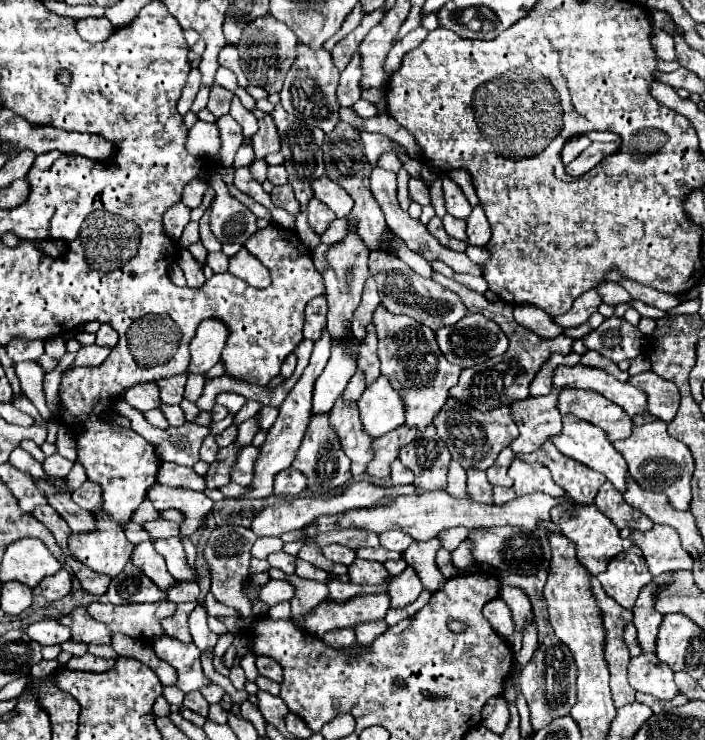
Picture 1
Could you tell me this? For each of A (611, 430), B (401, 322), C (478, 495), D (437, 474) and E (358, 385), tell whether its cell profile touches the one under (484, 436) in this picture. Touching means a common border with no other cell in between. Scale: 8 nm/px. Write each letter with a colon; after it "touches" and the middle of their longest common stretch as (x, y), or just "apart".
A: apart
B: touches (440, 410)
C: touches (477, 468)
D: touches (443, 441)
E: apart

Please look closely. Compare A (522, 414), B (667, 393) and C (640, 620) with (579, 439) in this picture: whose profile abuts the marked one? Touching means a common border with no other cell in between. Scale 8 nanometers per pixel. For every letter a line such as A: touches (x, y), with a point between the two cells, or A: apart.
A: touches (561, 429)
B: apart
C: apart

